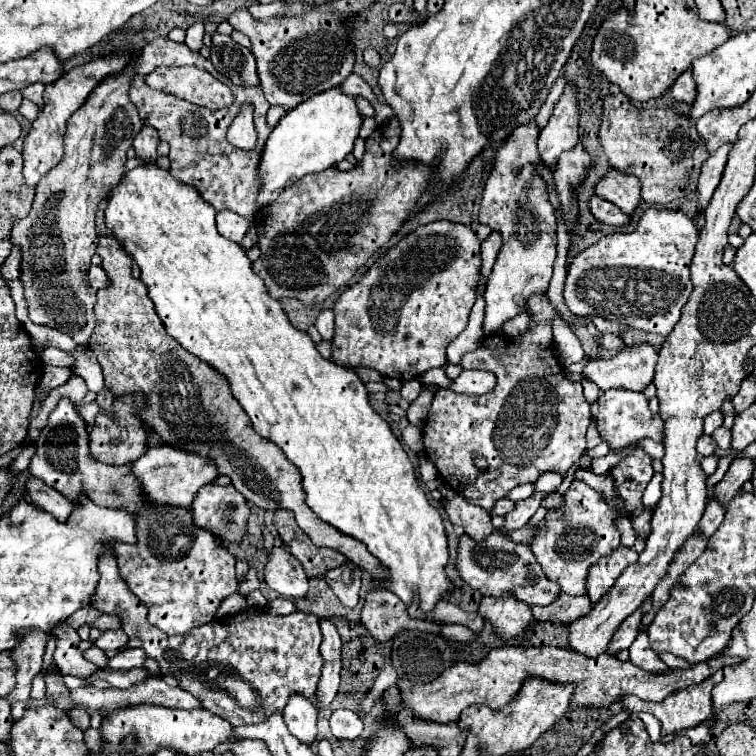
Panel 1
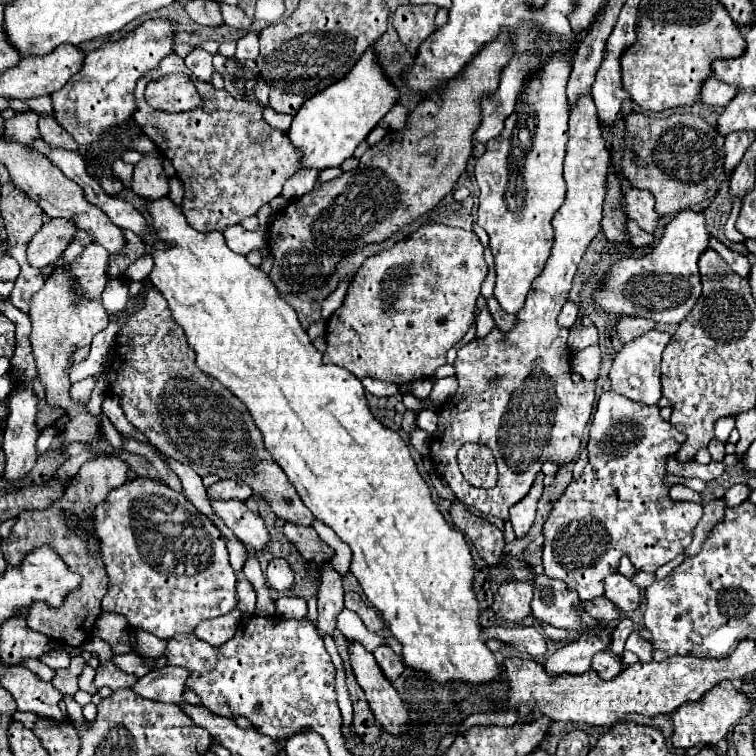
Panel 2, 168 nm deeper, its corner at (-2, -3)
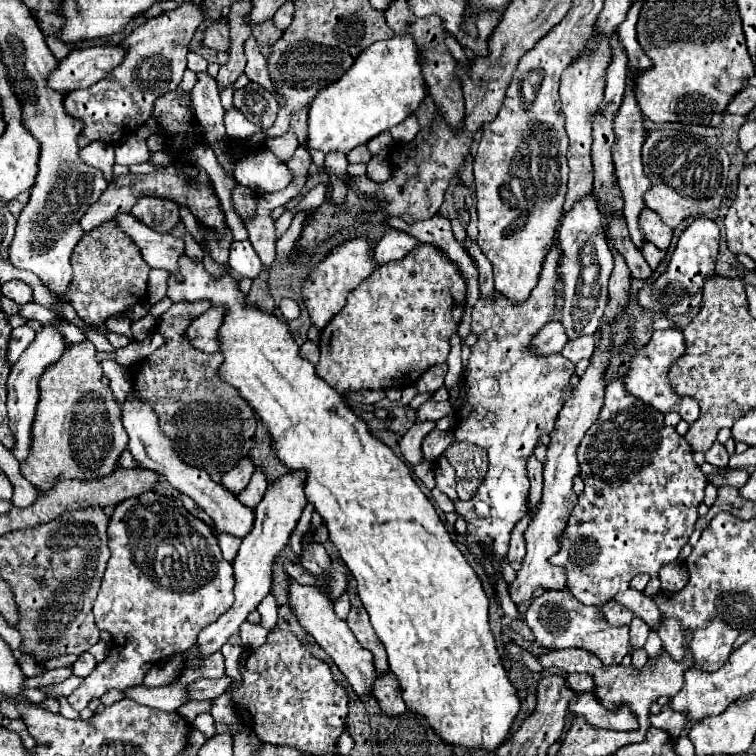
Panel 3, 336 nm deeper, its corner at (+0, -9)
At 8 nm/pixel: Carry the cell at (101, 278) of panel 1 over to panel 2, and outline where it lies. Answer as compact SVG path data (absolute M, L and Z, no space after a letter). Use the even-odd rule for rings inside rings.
M110 278L108 286L102 292L102 306L108 314L118 314L126 308L128 302L128 282L120 278Z

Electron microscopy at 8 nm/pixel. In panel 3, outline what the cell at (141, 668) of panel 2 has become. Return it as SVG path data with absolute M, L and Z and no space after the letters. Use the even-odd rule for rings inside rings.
M144 492L136 498L120 502L108 524L108 538L112 556L94 602L94 616L100 628L112 632L116 650L110 650L110 656L96 664L92 674L86 676L84 682L68 696L70 706L78 712L84 710L92 698L100 698L112 688L124 690L128 686L142 684L154 662L170 654L184 654L196 642L200 630L218 620L234 602L232 564L222 558L214 530L206 522L192 516L176 500L160 496L158 492Z

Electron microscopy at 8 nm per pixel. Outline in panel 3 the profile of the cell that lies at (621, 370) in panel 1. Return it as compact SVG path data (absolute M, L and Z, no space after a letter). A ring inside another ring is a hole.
M668 328L668 330L656 330L650 338L650 342L640 348L632 360L630 360L630 368L624 374L624 386L626 392L638 400L642 400L644 404L650 404L652 408L656 408L658 412L666 414L666 412L678 412L686 422L694 422L698 418L698 402L694 398L680 398L674 394L674 390L670 388L670 382L666 380L666 370L670 368L670 364L684 352L684 338L682 332L676 328Z

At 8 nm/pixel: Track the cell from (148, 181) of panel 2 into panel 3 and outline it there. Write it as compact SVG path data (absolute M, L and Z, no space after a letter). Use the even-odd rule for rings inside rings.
M142 196L142 200L138 200L136 206L132 208L132 214L162 234L172 230L180 222L178 204L156 196Z

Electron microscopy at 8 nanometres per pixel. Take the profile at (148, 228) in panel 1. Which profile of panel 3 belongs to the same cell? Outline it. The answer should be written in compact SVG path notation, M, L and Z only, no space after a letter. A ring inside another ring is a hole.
M182 254L178 274L182 280L174 274L168 276L166 296L172 302L210 300L212 308L224 308L224 318L216 332L218 352L224 356L218 378L234 386L258 414L280 464L290 472L306 472L306 502L322 516L330 540L358 582L358 596L370 614L376 636L388 652L390 670L398 676L406 704L420 716L426 716L428 724L438 728L442 740L448 744L472 750L494 750L500 746L520 710L520 700L494 646L488 626L488 598L478 574L454 544L434 504L416 484L412 470L390 446L368 430L368 424L352 410L344 392L334 390L316 376L314 364L300 354L300 346L292 338L286 320L246 302L246 294L228 266L222 266L220 276L212 276L204 268L204 260L192 260Z

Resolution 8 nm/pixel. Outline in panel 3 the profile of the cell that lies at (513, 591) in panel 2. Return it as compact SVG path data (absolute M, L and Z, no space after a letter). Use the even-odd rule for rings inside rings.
M612 248L614 254L614 272L610 276L610 300L608 300L608 308L604 312L604 330L602 330L602 338L598 340L598 350L594 352L594 356L590 358L590 368L584 372L584 376L580 378L578 386L572 392L572 398L564 404L560 416L558 416L558 424L556 430L550 436L550 446L548 446L548 454L546 454L546 462L544 462L544 494L540 504L536 506L534 518L528 524L524 538L526 538L526 556L522 562L522 568L516 572L516 580L508 586L510 598L516 606L532 600L532 594L536 588L556 588L562 590L566 584L566 576L562 572L562 568L554 568L548 564L548 558L552 556L554 550L558 550L558 538L564 532L566 520L576 504L576 494L572 490L572 478L578 474L578 460L576 460L576 450L580 440L584 438L586 430L596 422L600 408L602 408L602 400L604 400L604 370L606 370L606 362L608 362L608 346L610 346L610 326L608 322L616 316L616 312L626 304L628 300L628 286L630 286L630 270L626 268L624 258Z

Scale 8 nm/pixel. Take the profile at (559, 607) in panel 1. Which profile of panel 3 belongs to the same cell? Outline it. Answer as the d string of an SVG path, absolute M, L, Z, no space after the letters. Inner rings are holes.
M610 600L610 602L602 604L600 606L600 612L604 614L604 618L606 618L606 622L610 626L626 626L632 620L630 612L626 612L626 608L622 608L616 600Z

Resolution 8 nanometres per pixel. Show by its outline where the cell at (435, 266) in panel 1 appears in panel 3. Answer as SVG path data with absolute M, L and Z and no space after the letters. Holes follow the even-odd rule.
M418 244L414 250L410 250L402 260L392 260L392 262L386 262L386 264L380 264L366 280L362 280L362 284L358 284L350 294L348 294L348 300L346 300L346 306L322 328L322 334L320 334L320 362L316 364L316 374L326 380L332 388L336 388L338 392L354 392L354 390L386 390L386 388L408 388L408 386L414 386L416 380L432 366L438 366L438 364L444 364L446 362L446 356L450 352L450 338L452 334L456 334L458 326L460 326L460 320L462 320L462 314L464 314L464 306L466 306L466 278L460 270L460 266L448 258L448 254L444 254L438 246L434 244Z

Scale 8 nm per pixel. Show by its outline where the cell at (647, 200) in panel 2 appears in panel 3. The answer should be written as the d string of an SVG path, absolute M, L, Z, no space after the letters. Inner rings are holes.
M644 208L640 218L638 218L638 224L640 224L640 232L644 234L644 238L648 242L656 244L662 250L668 250L670 240L672 240L672 228L662 224L662 220L656 216L654 210Z

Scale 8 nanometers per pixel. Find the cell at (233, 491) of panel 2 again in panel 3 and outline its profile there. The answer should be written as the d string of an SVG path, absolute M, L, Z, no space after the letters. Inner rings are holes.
M242 460L242 464L238 464L234 470L230 470L222 478L222 486L232 494L240 494L248 486L248 482L252 478L252 472L254 472L252 460Z

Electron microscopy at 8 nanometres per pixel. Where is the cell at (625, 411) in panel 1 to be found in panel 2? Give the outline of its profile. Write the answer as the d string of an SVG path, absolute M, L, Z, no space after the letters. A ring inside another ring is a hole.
M612 390L604 392L590 426L588 466L582 476L566 488L560 500L554 502L552 512L544 522L544 572L550 578L564 580L584 602L604 594L604 578L618 570L622 556L628 556L630 562L634 562L634 568L642 572L656 572L666 562L674 560L692 542L692 530L702 518L702 504L674 502L668 496L670 486L664 484L666 460L676 456L686 438L664 420L658 410L658 406L632 402L622 394L612 394Z

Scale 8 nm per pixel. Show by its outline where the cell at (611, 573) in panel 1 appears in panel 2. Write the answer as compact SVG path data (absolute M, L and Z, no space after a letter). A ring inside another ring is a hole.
M610 574L606 578L606 594L608 600L612 600L624 614L634 612L640 606L640 588L624 578L622 574Z

